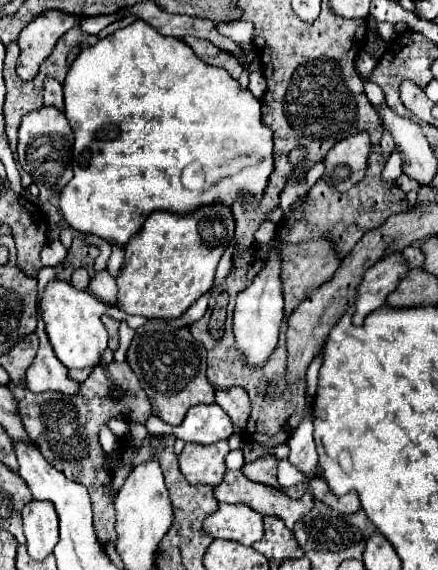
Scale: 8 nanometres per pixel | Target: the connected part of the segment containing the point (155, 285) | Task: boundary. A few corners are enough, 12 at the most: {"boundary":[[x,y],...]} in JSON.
{"boundary":[[227,203],[151,213],[125,245],[117,307],[179,319],[213,287]]}

